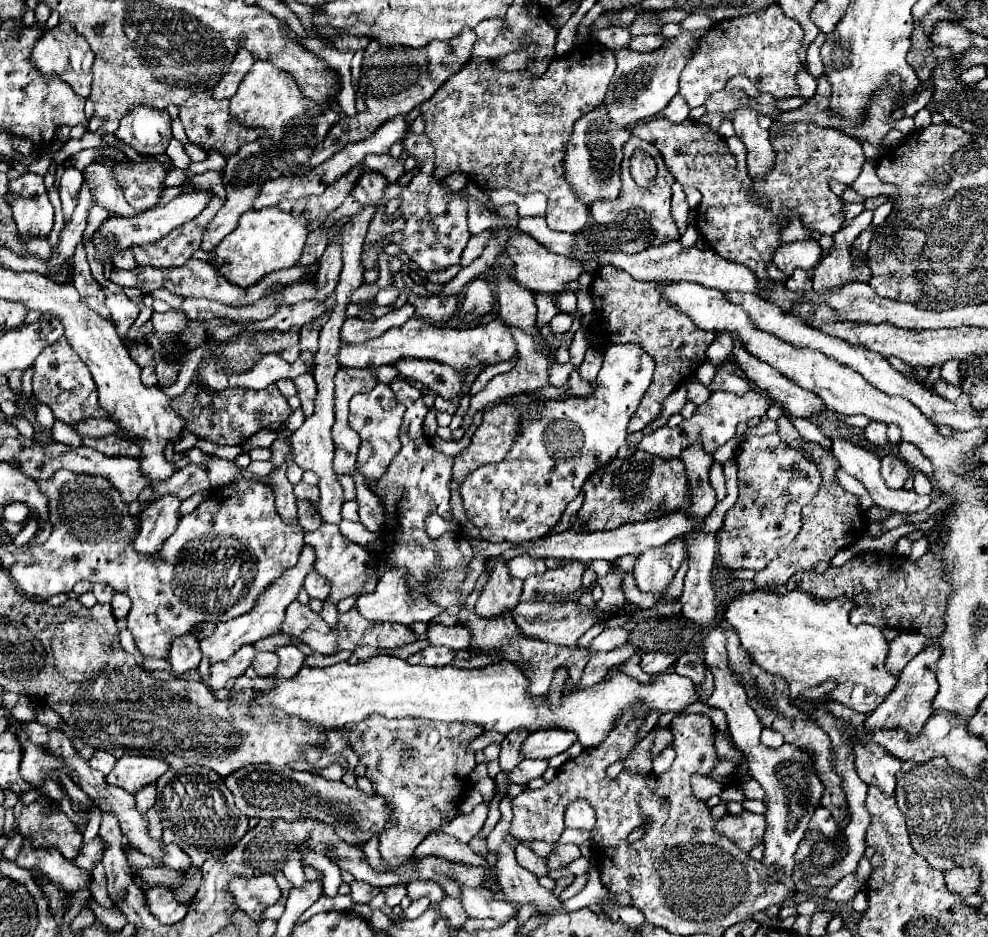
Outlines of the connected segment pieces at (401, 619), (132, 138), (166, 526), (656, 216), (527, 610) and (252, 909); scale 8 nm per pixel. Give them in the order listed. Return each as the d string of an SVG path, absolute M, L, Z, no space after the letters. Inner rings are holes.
M387 567L376 586L375 591L360 596L355 603L359 611L369 621L393 621L393 623L403 623L411 625L415 621L429 623L435 615L439 615L439 607L433 603L427 603L427 599L415 599L413 605L407 603L407 570L405 568L393 569Z
M133 107L127 115L123 115L115 137L145 155L165 153L171 139L171 117L167 115L167 111L151 107Z
M165 495L147 505L139 515L139 531L133 543L139 553L159 551L163 541L175 533L179 523L179 505L181 499L177 495Z
M631 137L627 143L625 143L625 147L623 147L623 163L621 163L621 197L617 199L617 201L611 201L609 205L617 205L617 207L627 207L627 205L631 205L631 207L641 207L645 213L647 213L647 217L651 219L651 230L649 234L649 243L651 245L660 245L661 243L666 243L667 241L679 240L679 233L677 233L677 227L675 227L675 223L673 223L673 217L671 217L671 211L669 211L669 205L671 205L671 185L673 185L673 181L675 181L675 177L671 175L671 171L665 167L665 163L663 163L663 159L661 159L661 155L659 155L659 151L651 145L651 143L647 143L647 141L643 141L643 139L639 139L639 137ZM635 149L641 149L641 151L645 151L645 153L649 153L653 159L655 159L655 163L657 163L657 177L651 181L651 185L647 187L647 189L641 189L641 187L637 187L637 183L633 181L633 177L631 177L631 173L629 173L629 157L633 155L633 151Z
M519 603L517 607L517 625L523 633L527 633L527 637L535 637L539 641L547 641L547 643L553 643L553 645L563 645L563 647L575 647L577 645L577 639L589 629L593 627L593 623L597 623L599 619L603 619L605 615L609 615L611 611L607 613L599 613L597 607L593 609L585 609L581 607L579 603L565 603L563 607L543 607L543 603Z
M259 875L253 879L233 879L229 883L237 905L251 917L257 919L261 911L279 901L281 891L273 875Z

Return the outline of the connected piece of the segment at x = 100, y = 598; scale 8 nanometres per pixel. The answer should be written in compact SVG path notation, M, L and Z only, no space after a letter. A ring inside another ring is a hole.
M103 583L93 585L91 591L93 591L93 595L97 597L97 603L111 603L111 599L113 599L111 587L107 587L107 585L103 585Z

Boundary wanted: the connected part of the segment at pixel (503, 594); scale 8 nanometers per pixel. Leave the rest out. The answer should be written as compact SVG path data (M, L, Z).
M491 557L489 567L489 579L475 605L475 611L483 617L499 615L499 611L513 611L519 603L519 591L523 589L523 581L509 575L503 557Z

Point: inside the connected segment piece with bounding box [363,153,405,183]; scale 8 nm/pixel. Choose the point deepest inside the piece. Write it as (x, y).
(390, 168)

